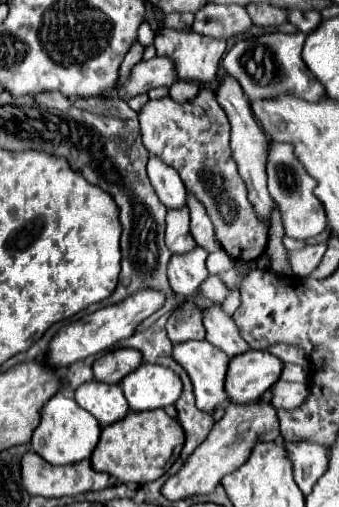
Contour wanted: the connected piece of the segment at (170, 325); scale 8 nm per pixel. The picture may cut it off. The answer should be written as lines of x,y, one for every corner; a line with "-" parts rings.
183,303
181,307
177,307
169,321
167,321
167,335
171,339
171,343
185,343
185,341
201,341
205,339
205,329
201,323
203,313
191,305
191,303

